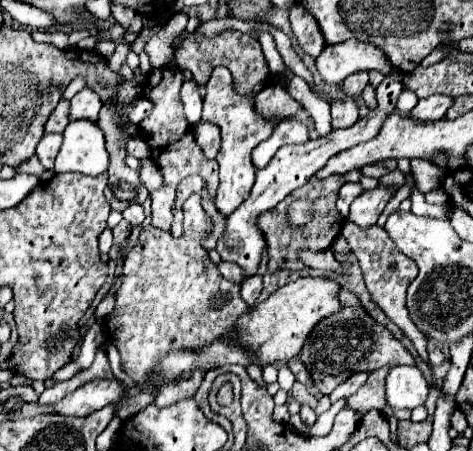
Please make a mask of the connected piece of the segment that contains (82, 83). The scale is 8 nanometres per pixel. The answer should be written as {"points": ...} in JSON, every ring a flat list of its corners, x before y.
{"points":[[77,76,74,80,72,80,67,88,65,89,65,92,63,93,62,98,71,100,71,98,77,94,80,90,86,87,86,80,83,76]]}

